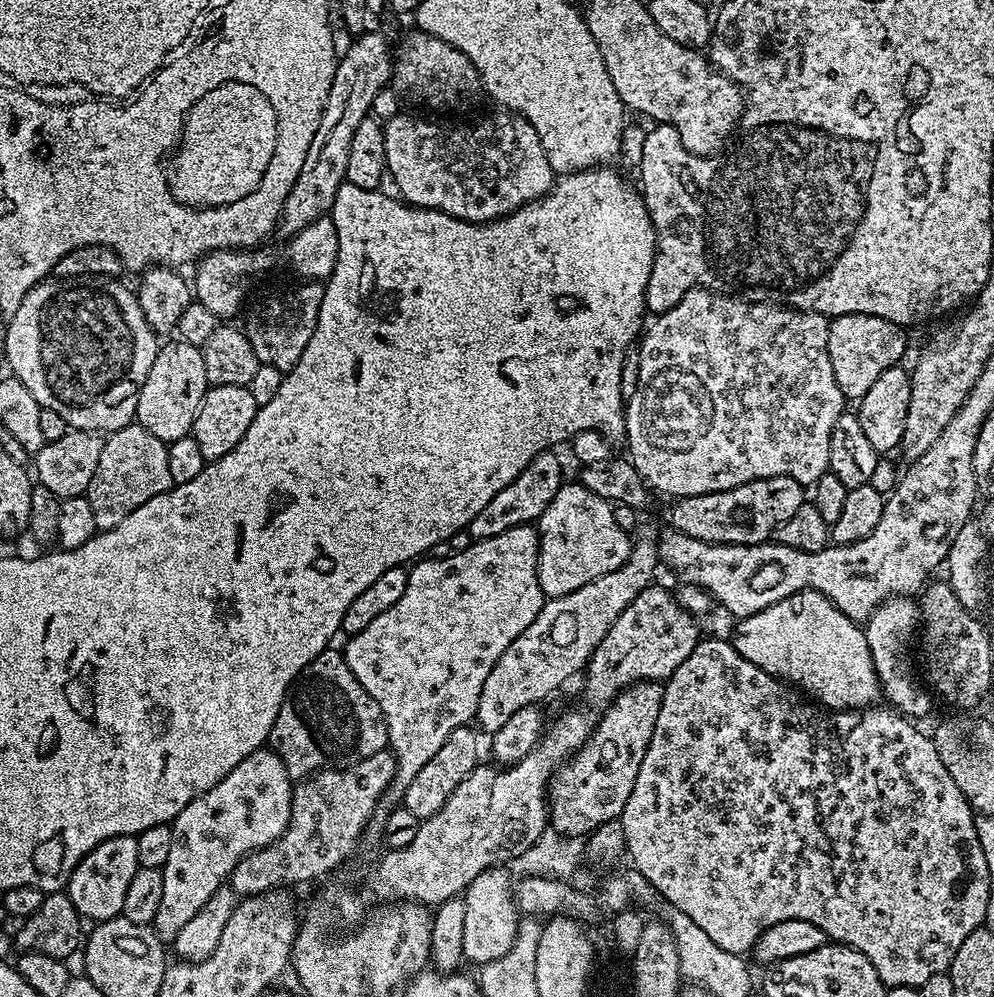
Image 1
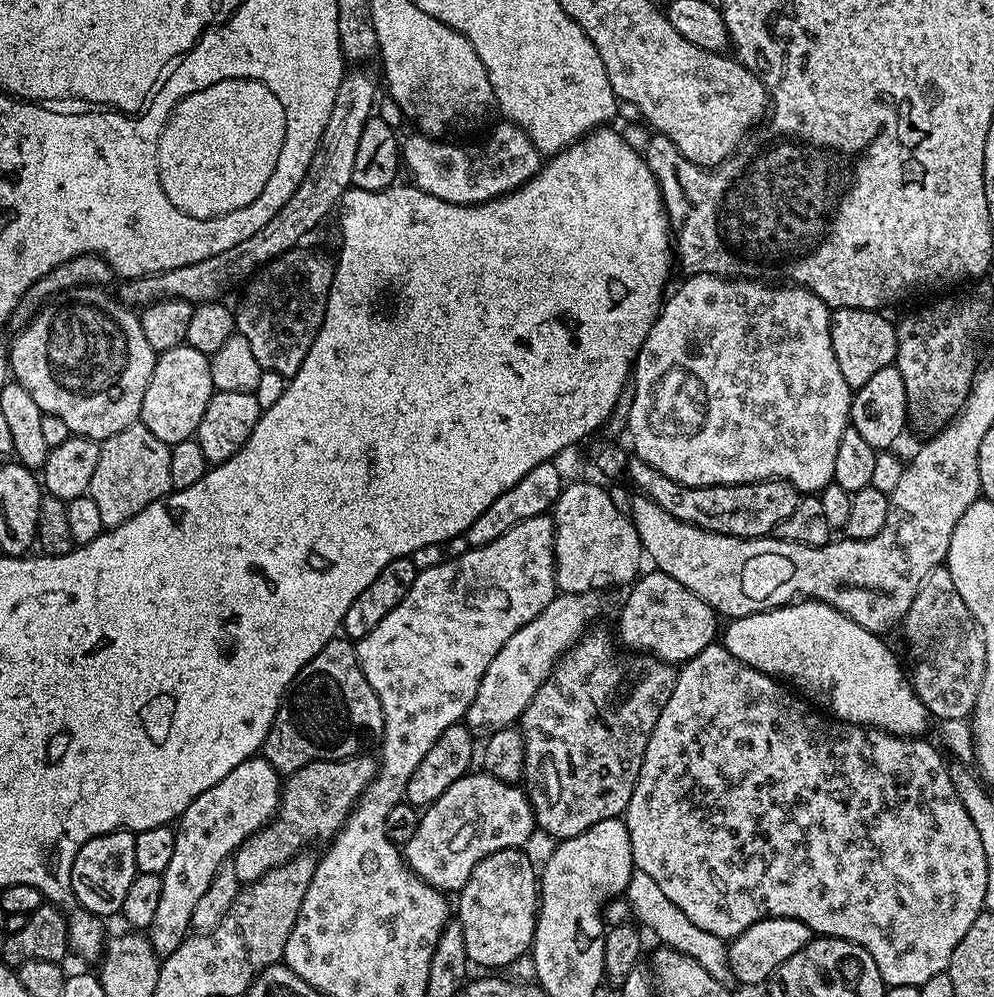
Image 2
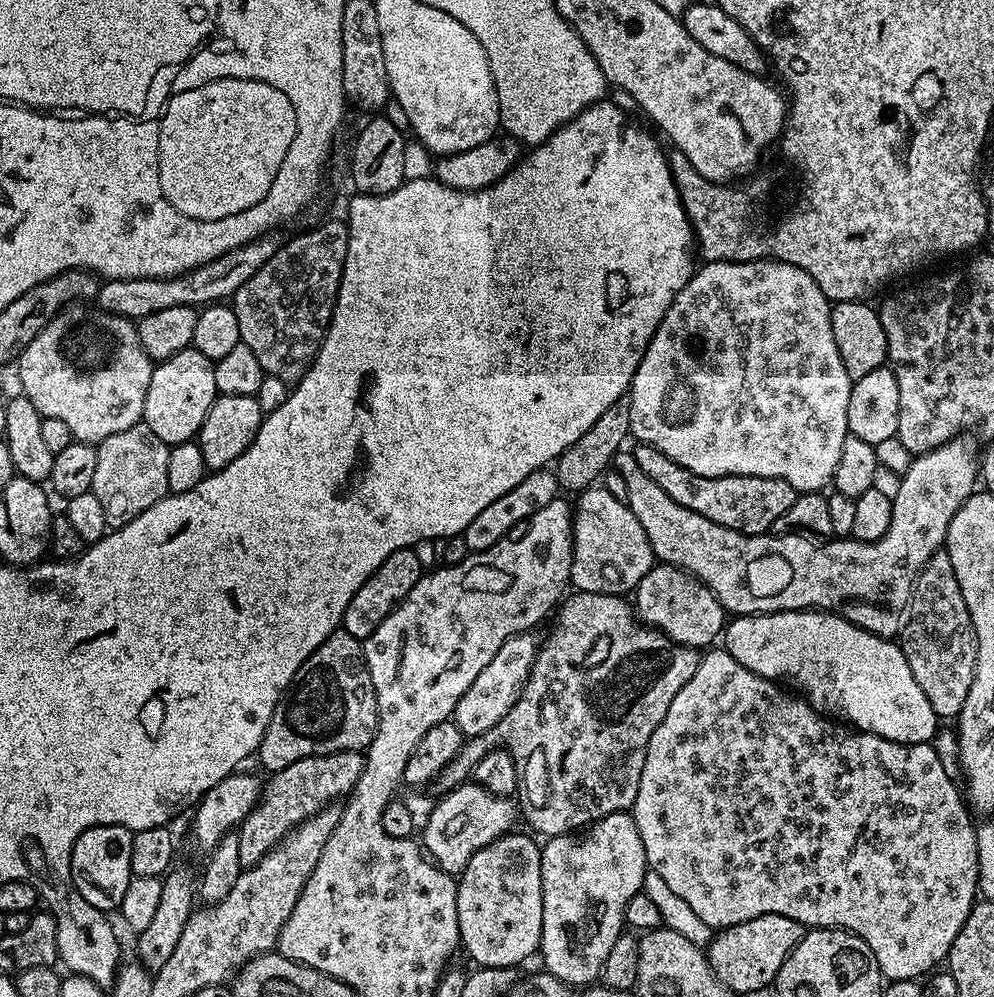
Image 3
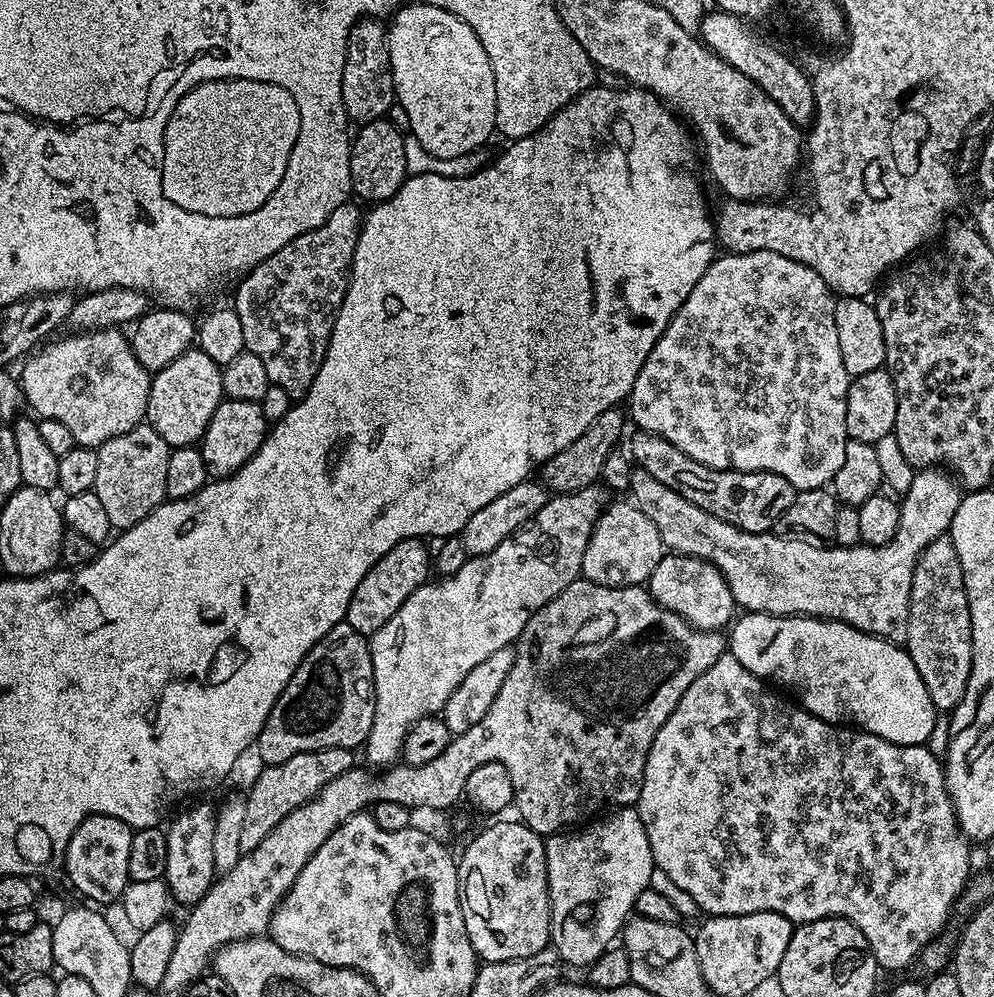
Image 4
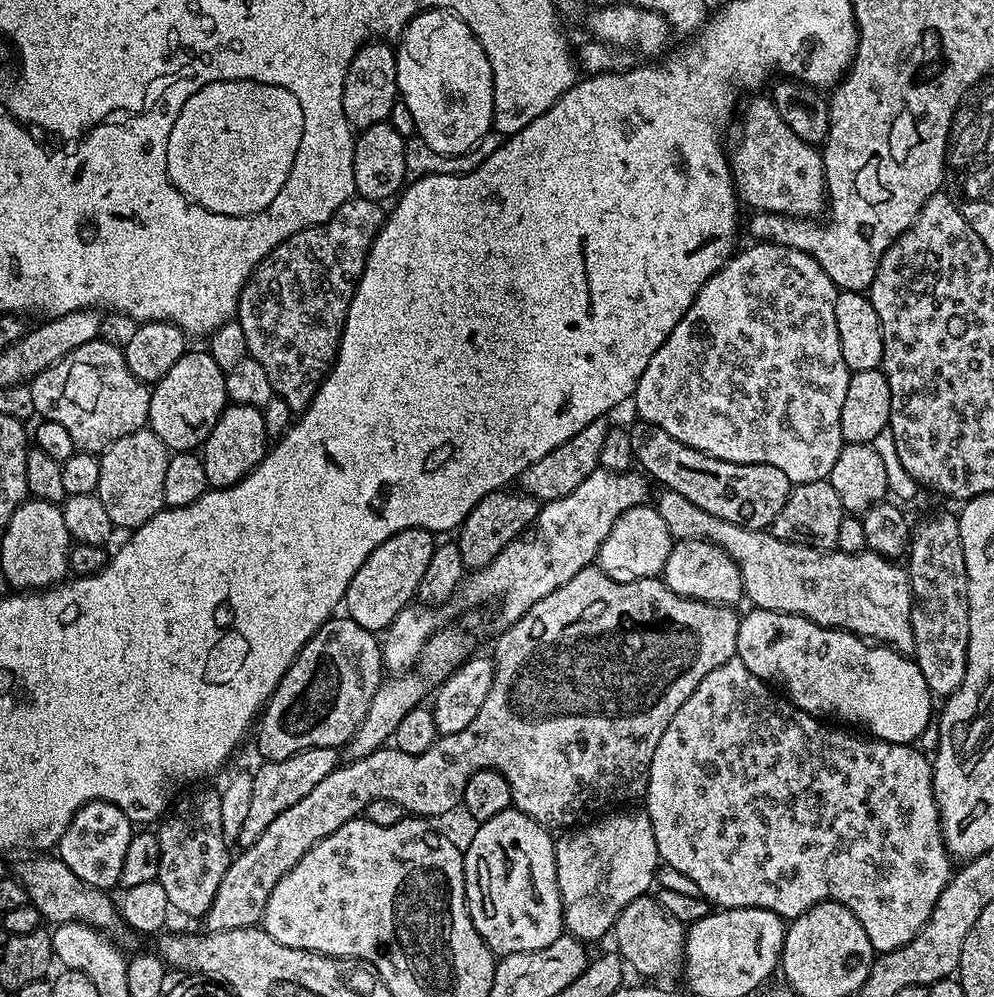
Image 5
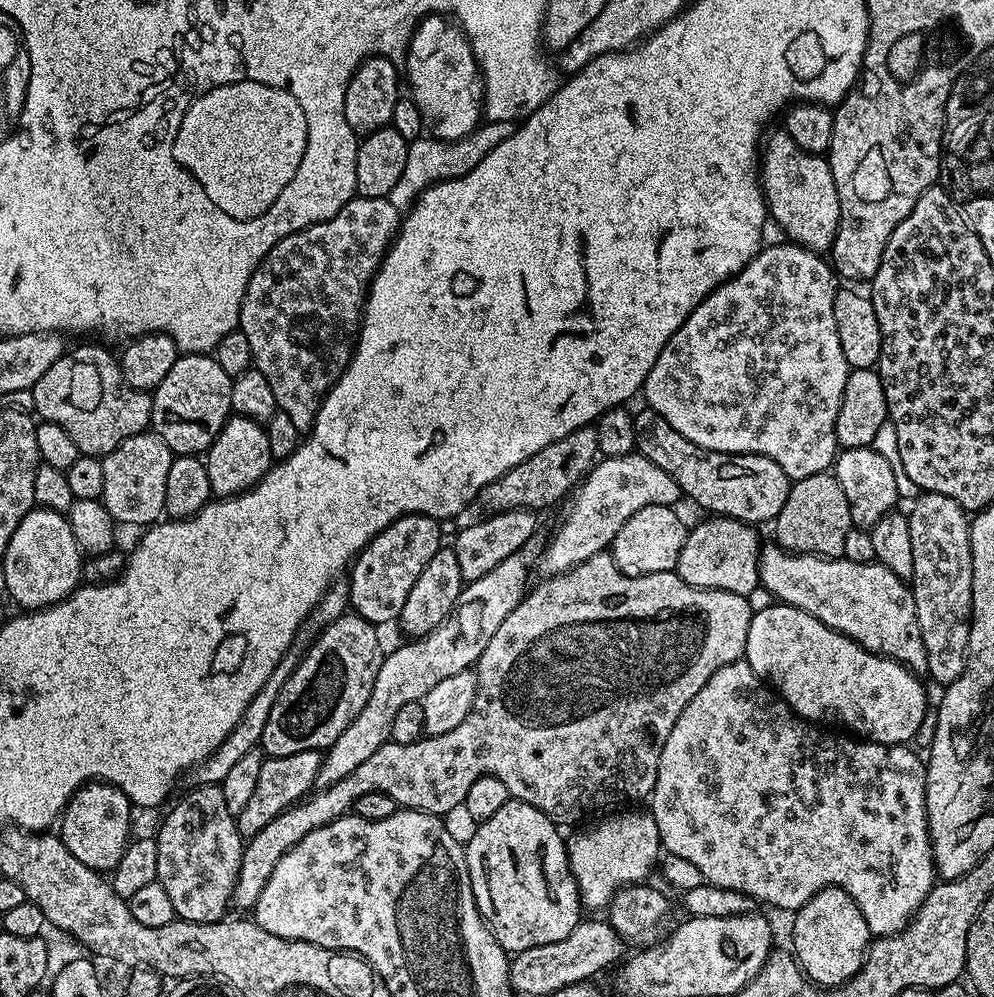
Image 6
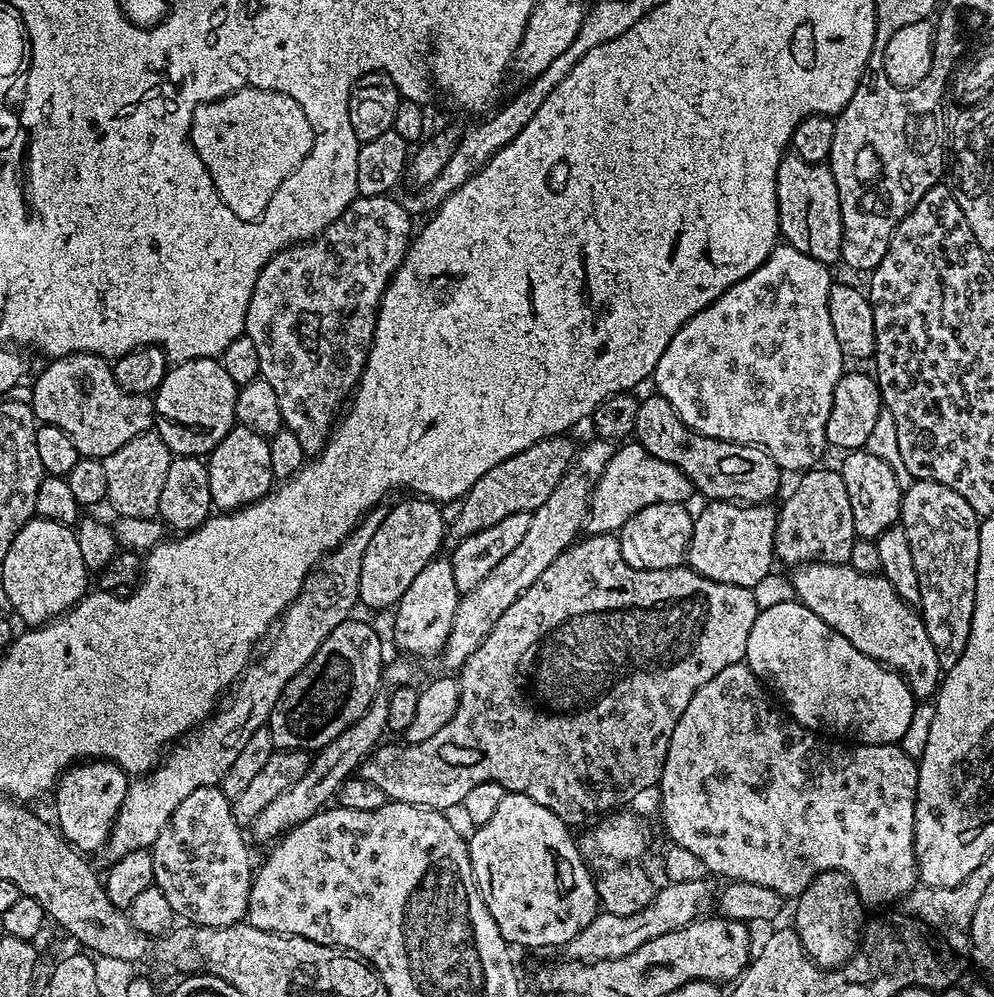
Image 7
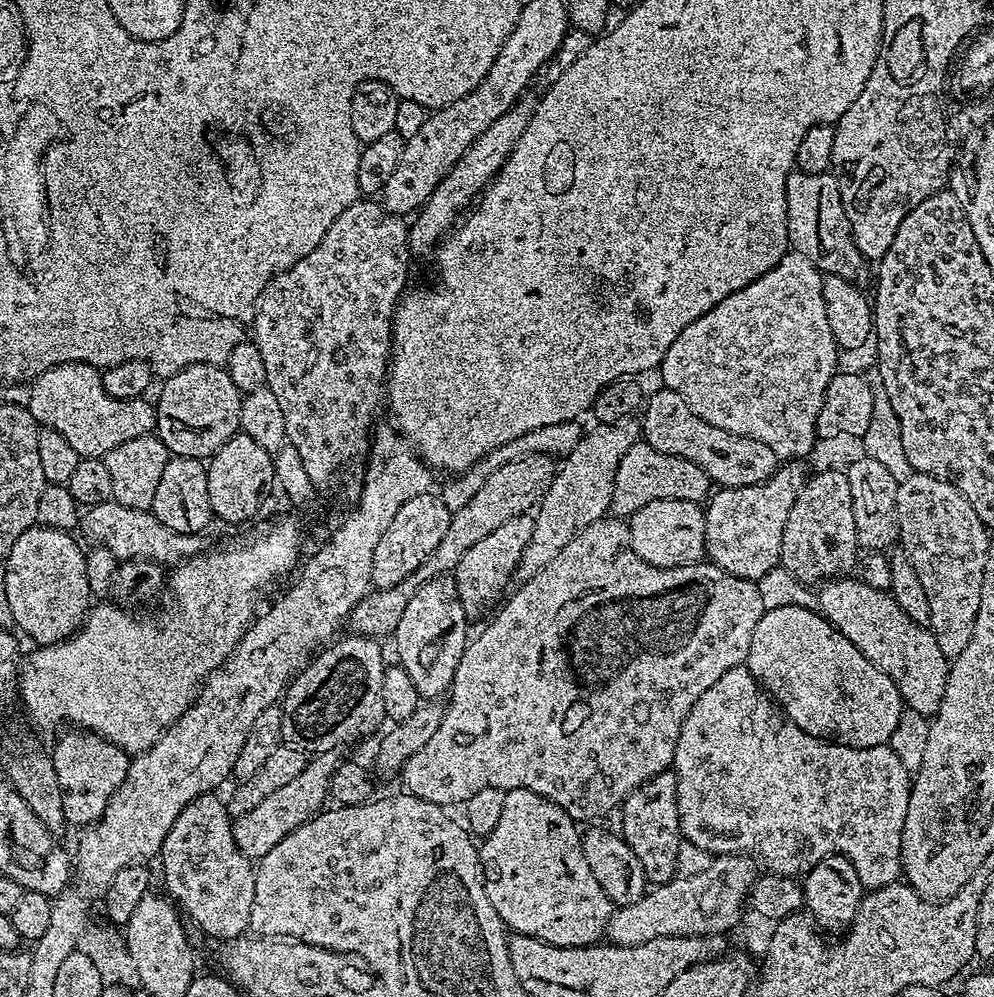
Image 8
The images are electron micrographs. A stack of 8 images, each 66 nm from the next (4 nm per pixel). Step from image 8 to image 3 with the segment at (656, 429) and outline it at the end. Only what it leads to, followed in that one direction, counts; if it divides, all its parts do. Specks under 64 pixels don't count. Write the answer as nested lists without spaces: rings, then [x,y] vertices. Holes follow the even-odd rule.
[[[637,443],[634,451],[638,466],[642,466],[646,478],[654,478],[654,482],[658,482],[658,486],[662,486],[662,490],[666,490],[666,494],[670,494],[670,498],[674,498],[674,502],[702,514],[702,518],[710,518],[710,522],[718,522],[718,526],[726,526],[730,530],[744,532],[748,536],[767,533],[773,522],[782,518],[782,514],[786,514],[786,510],[790,510],[790,506],[795,502],[798,495],[796,489],[790,486],[790,482],[778,478],[762,478],[761,476],[706,478],[686,470],[686,466],[678,466],[678,462],[666,458],[666,454],[654,450],[648,444]]]

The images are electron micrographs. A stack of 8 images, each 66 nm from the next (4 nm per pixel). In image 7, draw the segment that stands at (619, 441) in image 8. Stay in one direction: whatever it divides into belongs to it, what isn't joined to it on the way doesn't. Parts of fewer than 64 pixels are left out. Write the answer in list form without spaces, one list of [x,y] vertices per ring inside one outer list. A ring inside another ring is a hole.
[[[592,438],[585,448],[583,445],[562,482],[558,482],[554,494],[550,494],[550,498],[546,498],[546,502],[531,513],[530,527],[526,529],[522,542],[518,542],[518,546],[514,546],[514,550],[510,550],[510,554],[506,554],[506,558],[502,558],[502,562],[498,562],[498,566],[494,566],[494,570],[474,590],[461,595],[453,628],[442,651],[446,667],[453,670],[463,668],[470,654],[482,646],[486,634],[494,630],[498,618],[514,606],[516,599],[533,584],[538,574],[542,574],[542,570],[546,570],[546,566],[550,566],[550,562],[554,562],[554,558],[558,558],[558,554],[576,543],[588,519],[592,490],[602,478],[613,451],[611,440]]]

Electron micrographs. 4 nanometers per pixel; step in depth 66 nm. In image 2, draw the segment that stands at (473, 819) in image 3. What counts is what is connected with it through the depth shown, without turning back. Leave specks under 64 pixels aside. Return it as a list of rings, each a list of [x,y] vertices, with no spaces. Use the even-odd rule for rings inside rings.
[[[472,770],[458,778],[458,782],[446,786],[446,794],[439,796],[420,812],[418,834],[402,845],[402,851],[408,867],[417,872],[421,880],[445,894],[456,894],[466,886],[474,866],[482,862],[482,858],[498,850],[523,849],[524,843],[536,831],[536,815],[532,812],[532,804],[523,787],[502,782],[483,770]]]

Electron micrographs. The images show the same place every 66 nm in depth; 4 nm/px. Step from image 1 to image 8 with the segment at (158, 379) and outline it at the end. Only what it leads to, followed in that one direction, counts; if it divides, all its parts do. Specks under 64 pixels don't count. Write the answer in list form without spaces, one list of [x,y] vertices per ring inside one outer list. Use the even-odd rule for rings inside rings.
[[[195,364],[163,381],[160,401],[155,401],[156,431],[172,456],[210,458],[231,436],[240,431],[238,410],[241,393],[230,382],[227,367],[218,364]]]

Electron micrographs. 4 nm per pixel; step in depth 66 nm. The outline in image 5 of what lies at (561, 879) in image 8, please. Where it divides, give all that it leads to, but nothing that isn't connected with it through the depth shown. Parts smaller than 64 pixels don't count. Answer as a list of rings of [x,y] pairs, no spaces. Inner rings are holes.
[[[515,806],[507,808],[502,814],[494,814],[494,818],[478,824],[473,842],[463,853],[468,913],[474,922],[474,930],[478,930],[482,942],[486,942],[497,957],[542,950],[565,935],[564,907],[558,890],[556,840],[543,824],[519,812]]]

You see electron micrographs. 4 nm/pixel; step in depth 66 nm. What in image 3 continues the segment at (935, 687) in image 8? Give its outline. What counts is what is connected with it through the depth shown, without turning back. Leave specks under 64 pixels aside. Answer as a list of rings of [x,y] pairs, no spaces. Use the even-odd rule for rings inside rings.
[[[964,434],[956,436],[911,461],[909,468],[899,477],[900,485],[892,496],[890,530],[886,530],[886,534],[882,534],[878,542],[862,542],[851,538],[832,538],[827,542],[817,542],[806,536],[787,534],[748,536],[744,532],[718,526],[718,522],[710,522],[710,518],[702,518],[702,514],[674,502],[674,498],[670,498],[670,494],[666,494],[666,490],[662,490],[662,486],[658,486],[654,478],[646,478],[642,466],[638,466],[635,451],[617,452],[611,467],[622,474],[623,481],[626,482],[628,509],[635,514],[638,522],[642,522],[642,530],[646,530],[646,536],[650,538],[653,557],[661,564],[683,568],[689,577],[701,580],[716,595],[725,613],[755,616],[765,612],[801,610],[834,612],[862,630],[873,632],[875,636],[896,638],[899,637],[910,608],[912,586],[917,574],[924,569],[934,553],[945,547],[950,518],[958,514],[962,502],[966,502],[966,498],[977,487],[978,456],[975,446],[968,438]]]

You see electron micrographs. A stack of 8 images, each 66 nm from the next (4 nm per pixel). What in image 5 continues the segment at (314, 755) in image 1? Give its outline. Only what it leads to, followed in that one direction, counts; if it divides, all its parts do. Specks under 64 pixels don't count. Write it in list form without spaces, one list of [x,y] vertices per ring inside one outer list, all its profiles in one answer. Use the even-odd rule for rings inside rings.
[[[347,614],[333,615],[306,642],[258,720],[260,760],[290,758],[307,748],[343,749],[358,730],[382,683],[382,644],[377,633],[362,630]]]

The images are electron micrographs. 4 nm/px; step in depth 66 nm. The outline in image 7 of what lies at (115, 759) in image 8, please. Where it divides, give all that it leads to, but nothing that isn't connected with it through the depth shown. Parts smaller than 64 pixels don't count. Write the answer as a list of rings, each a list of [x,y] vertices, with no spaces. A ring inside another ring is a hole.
[[[103,758],[91,762],[77,762],[60,777],[55,789],[56,820],[55,827],[61,836],[81,854],[96,852],[105,847],[108,835],[112,833],[118,810],[128,793],[130,777],[117,764]]]

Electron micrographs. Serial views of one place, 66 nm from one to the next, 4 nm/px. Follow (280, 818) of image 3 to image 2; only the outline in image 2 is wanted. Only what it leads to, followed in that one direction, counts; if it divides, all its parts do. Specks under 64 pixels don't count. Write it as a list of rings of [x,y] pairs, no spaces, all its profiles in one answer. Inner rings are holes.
[[[361,754],[348,756],[344,760],[315,760],[291,773],[283,781],[280,789],[280,807],[272,823],[258,829],[250,838],[246,838],[246,842],[242,842],[242,846],[238,846],[230,857],[234,862],[234,874],[238,874],[241,885],[253,884],[258,878],[262,878],[262,874],[280,868],[286,861],[301,855],[307,849],[304,847],[314,843],[315,840],[331,841],[340,831],[340,827],[348,821],[352,807],[356,805],[366,786],[376,777],[377,767],[378,760],[375,755]]]

